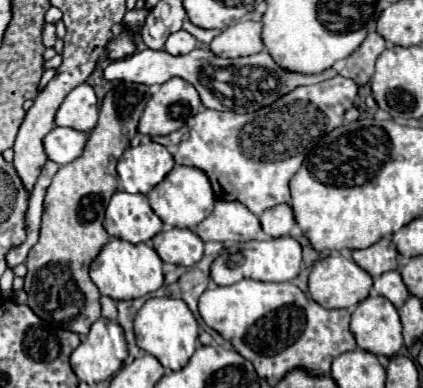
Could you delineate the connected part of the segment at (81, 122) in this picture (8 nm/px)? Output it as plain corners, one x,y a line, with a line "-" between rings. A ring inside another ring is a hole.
88,84
76,86
60,104
56,112
56,126
74,128
78,132
92,132
98,124
98,100

